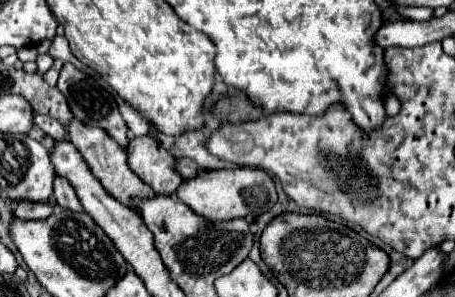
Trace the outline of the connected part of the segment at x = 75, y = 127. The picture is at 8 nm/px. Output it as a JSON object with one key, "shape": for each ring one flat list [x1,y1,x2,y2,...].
{"shape":[[71,119,69,125,67,125,67,139,77,147,77,151,81,153,81,157,85,159,85,163,89,165,91,173,101,181,101,185,117,199,121,201,123,205,129,205,131,209,133,207,133,197,153,197,155,193,151,191,151,187,147,187,127,165,127,153,125,149,115,141,111,139,105,129,101,127,91,127,91,125,85,125,83,121,79,119]]}

